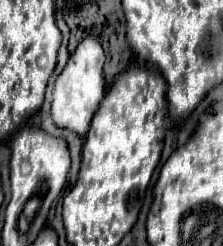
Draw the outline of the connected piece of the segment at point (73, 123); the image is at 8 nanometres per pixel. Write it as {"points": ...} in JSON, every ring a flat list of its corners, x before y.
{"points":[[86,37,76,51,70,55,64,71,56,79,54,85,54,99,52,99,52,121,60,129,70,129,78,137,84,137,86,131,90,129,90,121,94,113,100,107,100,101,106,93,106,81,102,75,102,65,104,65,104,51,100,43,92,37]]}

